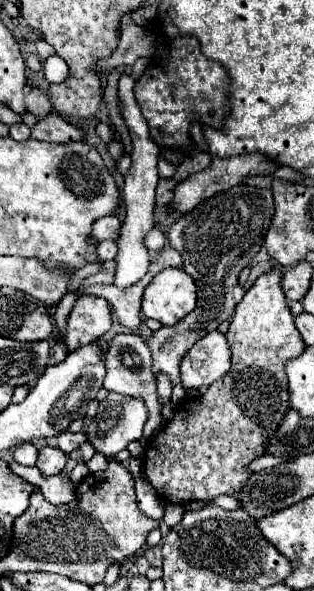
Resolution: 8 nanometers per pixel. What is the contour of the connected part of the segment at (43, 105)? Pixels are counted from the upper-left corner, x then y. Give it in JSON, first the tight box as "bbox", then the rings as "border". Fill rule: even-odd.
{"bbox":[26,85,52,119],"border":[[[26,85],[26,105],[28,105],[28,111],[40,119],[52,115],[52,105],[48,101],[48,97],[40,91],[40,89],[32,89]]]}

